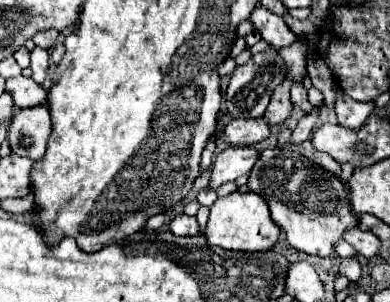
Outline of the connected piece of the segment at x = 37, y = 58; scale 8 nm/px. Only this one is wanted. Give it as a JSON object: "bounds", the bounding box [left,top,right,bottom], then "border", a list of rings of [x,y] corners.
{"bounds":[30,46,50,84],"border":[[[34,46],[34,50],[30,52],[30,68],[32,68],[32,80],[42,84],[46,74],[48,74],[48,66],[50,66],[50,52]]]}

